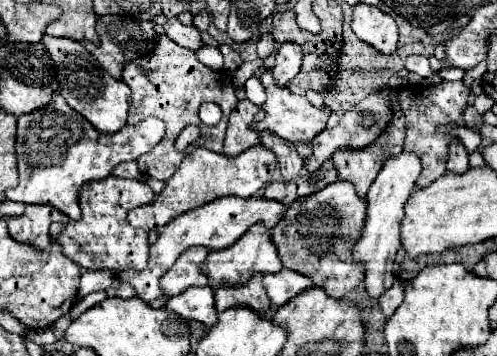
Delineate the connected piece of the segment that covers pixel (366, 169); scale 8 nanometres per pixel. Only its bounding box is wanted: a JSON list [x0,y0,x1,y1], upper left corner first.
[333,105,405,197]

